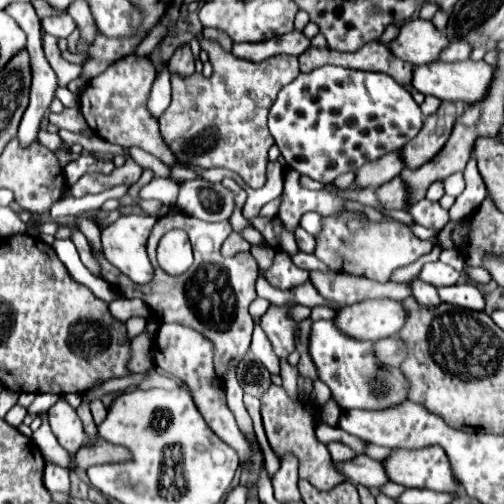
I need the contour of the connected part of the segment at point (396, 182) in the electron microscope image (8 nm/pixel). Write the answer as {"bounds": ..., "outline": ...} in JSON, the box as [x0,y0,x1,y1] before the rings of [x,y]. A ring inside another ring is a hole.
{"bounds":[376,177,410,209],"outline":[[[396,177],[384,185],[378,187],[376,191],[378,199],[380,199],[380,205],[384,209],[406,209],[408,203],[410,203],[410,195],[408,195],[408,185]]]}

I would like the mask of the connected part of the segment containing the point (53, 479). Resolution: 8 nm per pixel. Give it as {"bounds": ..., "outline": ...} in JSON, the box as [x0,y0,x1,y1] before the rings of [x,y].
{"bounds":[43,464,70,494],"outline":[[[47,464],[44,469],[43,482],[50,492],[70,494],[69,470],[53,464]]]}

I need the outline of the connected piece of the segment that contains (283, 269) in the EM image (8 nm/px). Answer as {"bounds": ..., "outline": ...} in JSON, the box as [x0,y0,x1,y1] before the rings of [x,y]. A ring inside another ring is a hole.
{"bounds":[264,249,310,291],"outline":[[[278,249],[276,255],[274,255],[274,261],[272,261],[272,265],[270,265],[270,269],[266,271],[264,277],[268,279],[270,285],[274,285],[274,287],[278,287],[282,291],[292,291],[298,285],[306,283],[310,279],[310,273],[304,271],[304,269],[298,269],[292,263],[290,255],[286,251]]]}

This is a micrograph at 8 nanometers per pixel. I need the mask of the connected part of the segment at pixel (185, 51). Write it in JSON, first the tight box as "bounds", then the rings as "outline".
{"bounds":[168,45,194,77],"outline":[[[188,45],[176,49],[172,59],[168,61],[168,71],[170,75],[178,75],[178,77],[190,77],[194,73],[194,55]]]}

